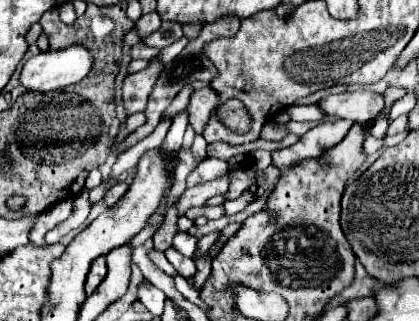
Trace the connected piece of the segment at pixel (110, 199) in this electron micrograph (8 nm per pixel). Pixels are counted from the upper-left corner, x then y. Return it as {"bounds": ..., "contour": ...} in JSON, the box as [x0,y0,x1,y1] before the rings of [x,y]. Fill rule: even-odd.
{"bounds":[104,183,128,207],"contour":[[[118,183],[116,187],[112,187],[110,191],[108,191],[108,195],[106,195],[106,199],[104,199],[104,203],[108,205],[108,207],[112,207],[112,205],[116,205],[120,199],[122,199],[122,195],[126,193],[126,189],[128,189],[128,185],[126,183]]]}

